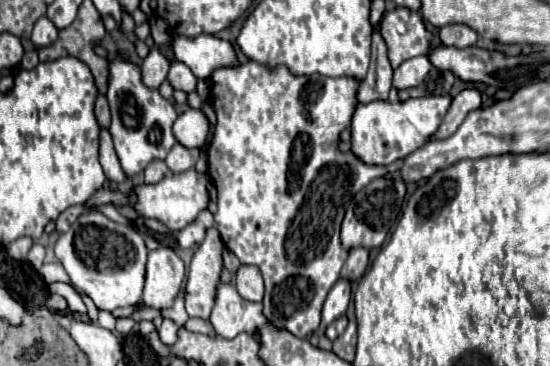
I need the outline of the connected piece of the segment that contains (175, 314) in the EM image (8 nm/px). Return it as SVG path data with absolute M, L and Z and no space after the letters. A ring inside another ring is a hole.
M180 295L180 297L176 299L174 307L170 307L170 309L162 311L162 315L164 315L164 317L168 317L168 319L172 319L172 321L180 327L180 325L182 325L182 315L188 315L184 307L184 295Z

